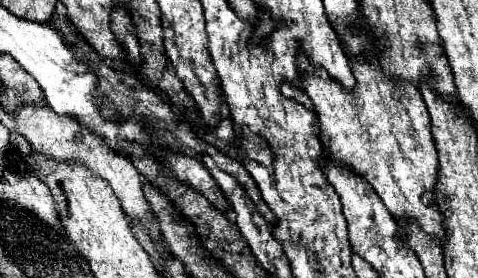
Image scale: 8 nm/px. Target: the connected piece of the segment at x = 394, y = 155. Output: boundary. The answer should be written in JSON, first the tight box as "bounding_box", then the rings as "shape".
{"bounding_box":[298,40,444,240],"shape":[[[374,40],[374,60],[370,64],[350,64],[352,74],[356,78],[354,92],[346,92],[324,68],[314,68],[306,64],[306,56],[298,56],[298,68],[302,68],[302,88],[314,100],[320,118],[320,138],[330,152],[330,158],[338,164],[352,166],[356,172],[364,174],[372,184],[376,194],[382,198],[388,212],[404,224],[406,218],[414,218],[420,222],[422,230],[434,234],[444,240],[442,214],[436,204],[434,186],[438,180],[438,158],[434,140],[430,134],[430,116],[426,112],[426,104],[418,88],[410,88],[410,84],[394,84],[394,80],[386,80],[382,76],[382,68],[378,68],[378,42]]]}

